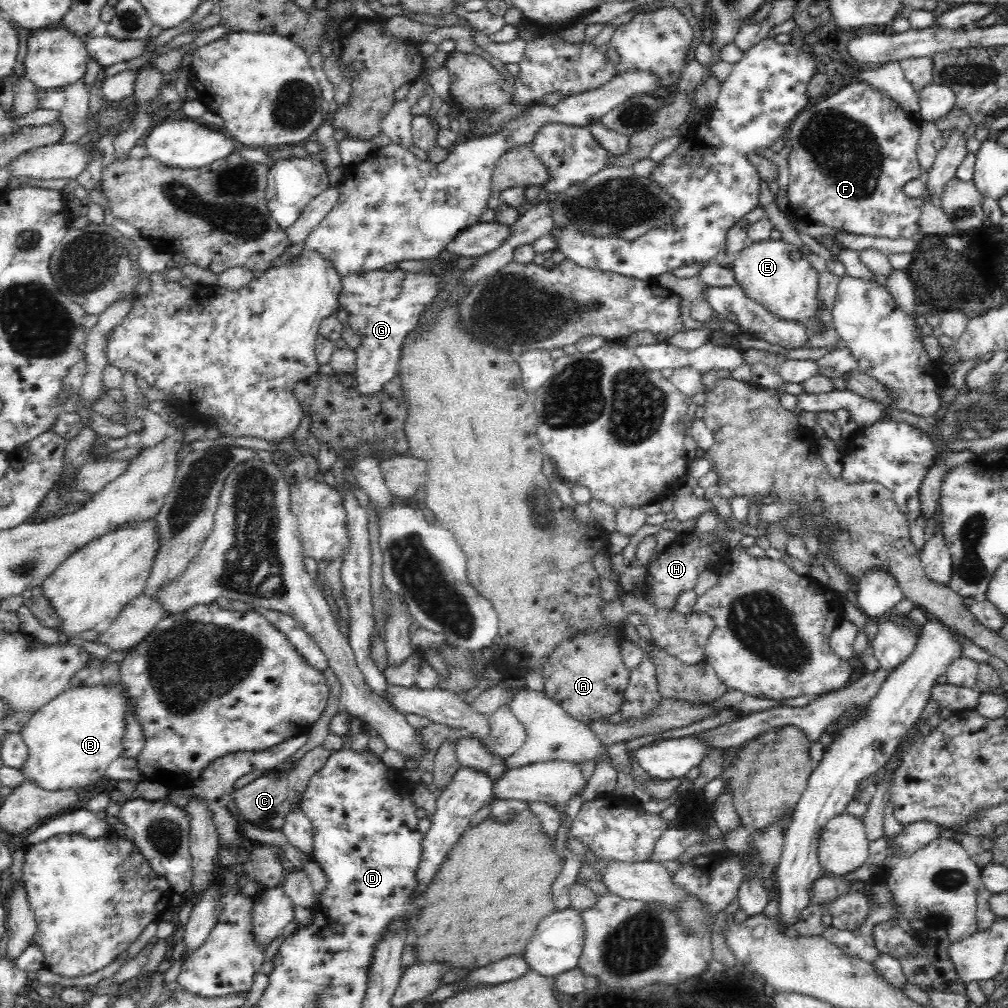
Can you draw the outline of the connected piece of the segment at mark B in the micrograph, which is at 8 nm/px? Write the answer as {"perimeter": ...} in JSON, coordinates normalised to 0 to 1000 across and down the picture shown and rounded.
{"perimeter":[[[118,681],[65,684],[39,702],[21,725],[28,748],[20,765],[42,784],[78,784],[106,773],[109,757],[122,743],[124,687]]]}

